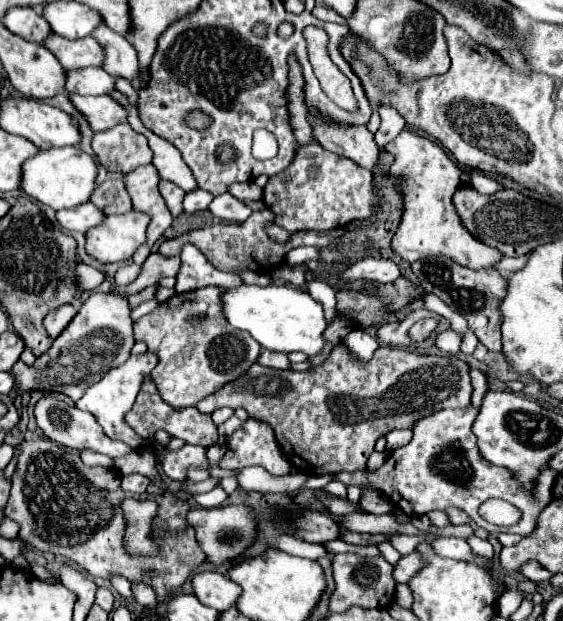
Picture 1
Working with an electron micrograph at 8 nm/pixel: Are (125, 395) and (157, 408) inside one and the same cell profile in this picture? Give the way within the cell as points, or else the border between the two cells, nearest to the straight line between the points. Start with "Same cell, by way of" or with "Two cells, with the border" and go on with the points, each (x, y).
Two cells, with the border (149, 442), (135, 433), (134, 428), (127, 423), (126, 416), (133, 408), (133, 405), (135, 405), (141, 385), (150, 376)

